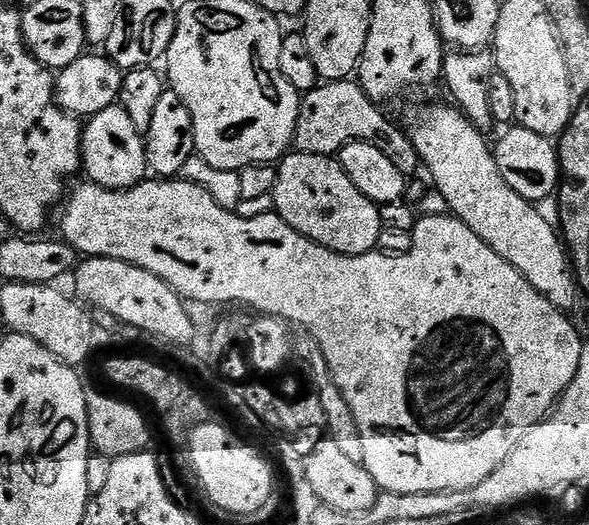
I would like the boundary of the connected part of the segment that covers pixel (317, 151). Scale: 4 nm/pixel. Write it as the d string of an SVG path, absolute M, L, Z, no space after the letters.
M321 82L301 98L296 122L295 150L306 155L336 157L346 145L369 143L382 149L382 153L386 153L386 157L394 161L398 173L412 177L416 170L421 170L422 160L412 143L411 134L407 130L403 131L398 124L391 123L380 111L383 110L360 88L359 82Z

